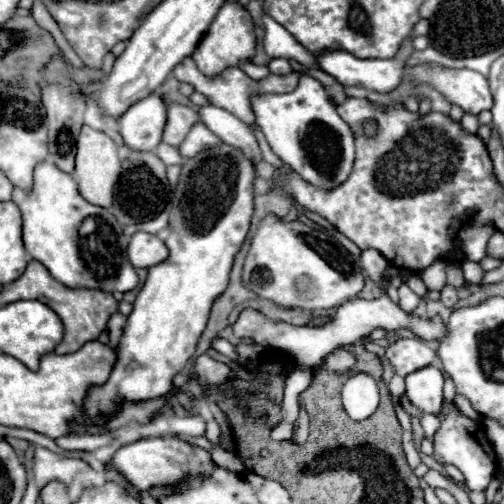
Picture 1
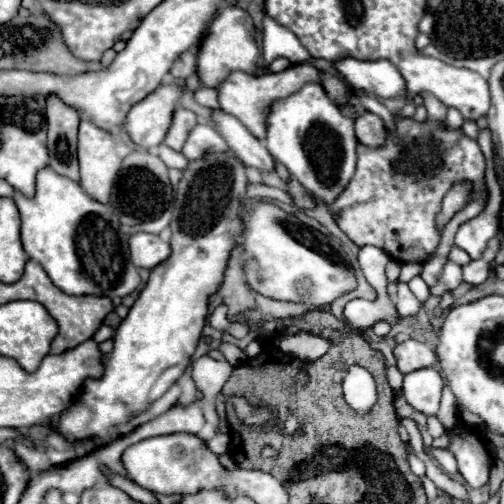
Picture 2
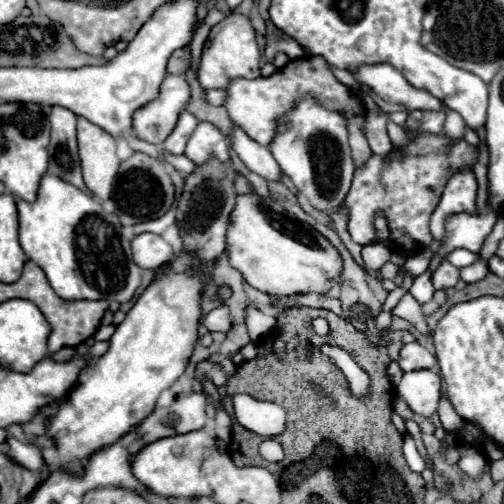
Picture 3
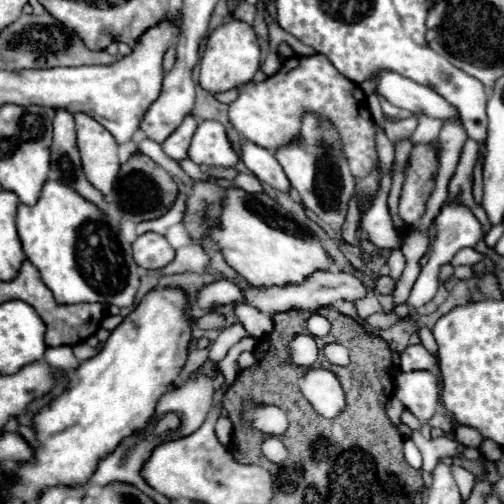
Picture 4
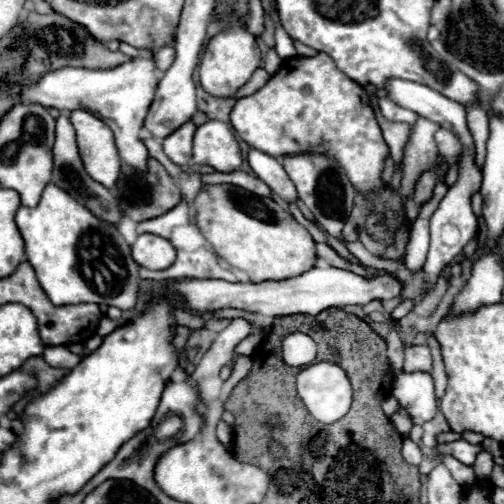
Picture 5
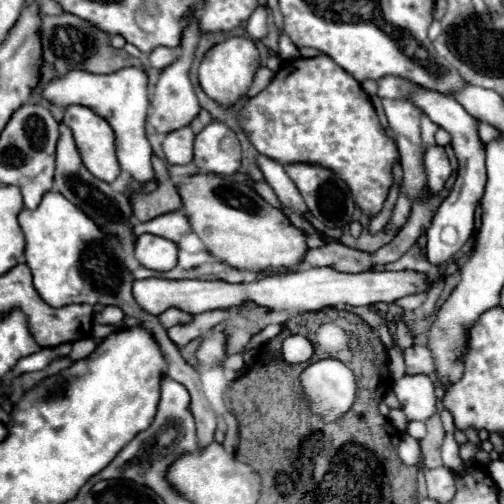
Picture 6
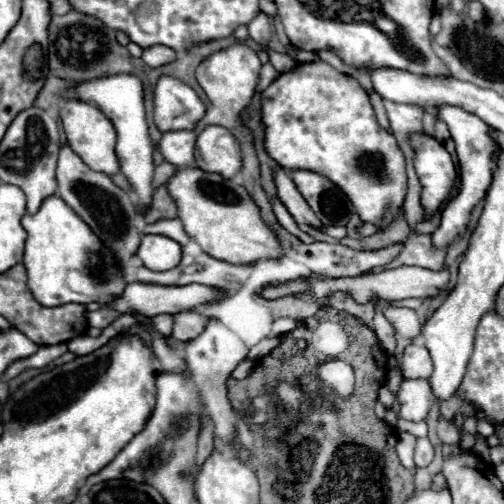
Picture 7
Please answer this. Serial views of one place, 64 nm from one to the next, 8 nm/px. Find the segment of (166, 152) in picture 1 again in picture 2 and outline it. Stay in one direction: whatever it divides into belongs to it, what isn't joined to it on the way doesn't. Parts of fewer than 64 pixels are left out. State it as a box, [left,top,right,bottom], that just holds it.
[156,144,188,170]

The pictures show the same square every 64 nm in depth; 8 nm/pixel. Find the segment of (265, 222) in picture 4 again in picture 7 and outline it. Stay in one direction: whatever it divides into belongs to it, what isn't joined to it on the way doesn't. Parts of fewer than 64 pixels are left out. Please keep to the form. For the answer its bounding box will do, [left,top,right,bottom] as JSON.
[166,168,284,264]

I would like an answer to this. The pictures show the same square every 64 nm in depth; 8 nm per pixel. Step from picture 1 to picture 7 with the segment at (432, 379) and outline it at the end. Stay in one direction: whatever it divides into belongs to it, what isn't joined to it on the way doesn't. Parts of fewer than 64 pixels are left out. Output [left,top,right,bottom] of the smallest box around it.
[398,380,432,422]

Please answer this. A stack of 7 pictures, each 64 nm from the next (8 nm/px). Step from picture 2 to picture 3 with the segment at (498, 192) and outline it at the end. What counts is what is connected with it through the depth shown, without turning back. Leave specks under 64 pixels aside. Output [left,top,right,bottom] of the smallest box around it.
[440,209,499,258]

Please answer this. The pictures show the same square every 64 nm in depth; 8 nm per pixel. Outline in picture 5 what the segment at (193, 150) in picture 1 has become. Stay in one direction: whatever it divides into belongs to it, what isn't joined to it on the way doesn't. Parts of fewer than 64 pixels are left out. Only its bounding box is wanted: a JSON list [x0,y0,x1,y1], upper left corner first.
[194,120,242,172]

